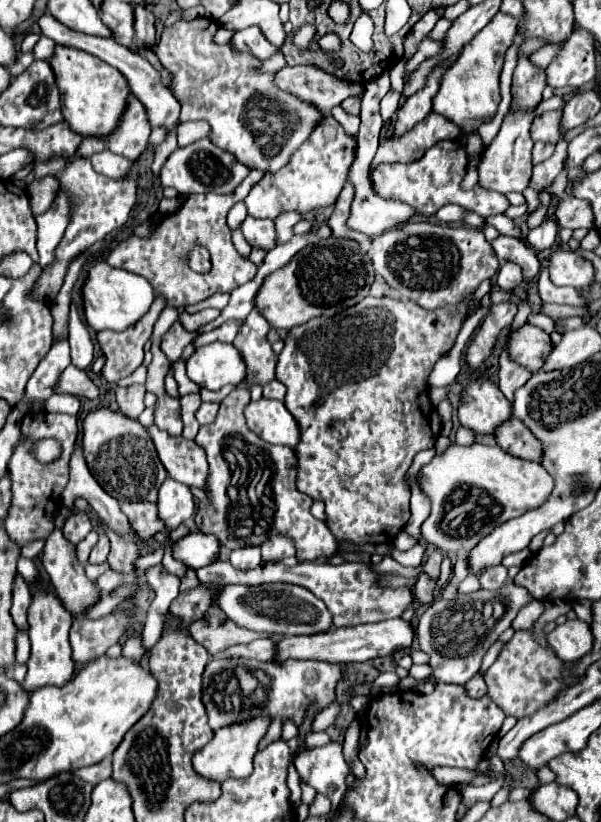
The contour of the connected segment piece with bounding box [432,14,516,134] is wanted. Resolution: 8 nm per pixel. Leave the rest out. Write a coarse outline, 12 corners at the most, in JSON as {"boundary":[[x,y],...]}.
{"boundary":[[496,14],[442,74],[432,112],[494,118],[516,20]]}

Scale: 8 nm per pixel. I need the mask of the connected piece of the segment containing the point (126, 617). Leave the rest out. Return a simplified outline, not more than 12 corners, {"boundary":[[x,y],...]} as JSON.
{"boundary":[[116,610],[98,620],[76,618],[72,658],[104,656],[126,638],[132,614]]}

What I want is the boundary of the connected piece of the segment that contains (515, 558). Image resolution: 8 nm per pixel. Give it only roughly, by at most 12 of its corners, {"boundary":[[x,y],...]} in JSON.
{"boundary":[[528,548],[522,552],[510,554],[504,558],[502,564],[510,566],[522,566],[530,556]]}

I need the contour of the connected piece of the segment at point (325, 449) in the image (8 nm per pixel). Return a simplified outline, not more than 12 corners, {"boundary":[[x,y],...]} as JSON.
{"boundary":[[368,296],[292,328],[296,488],[388,544],[470,316]]}

